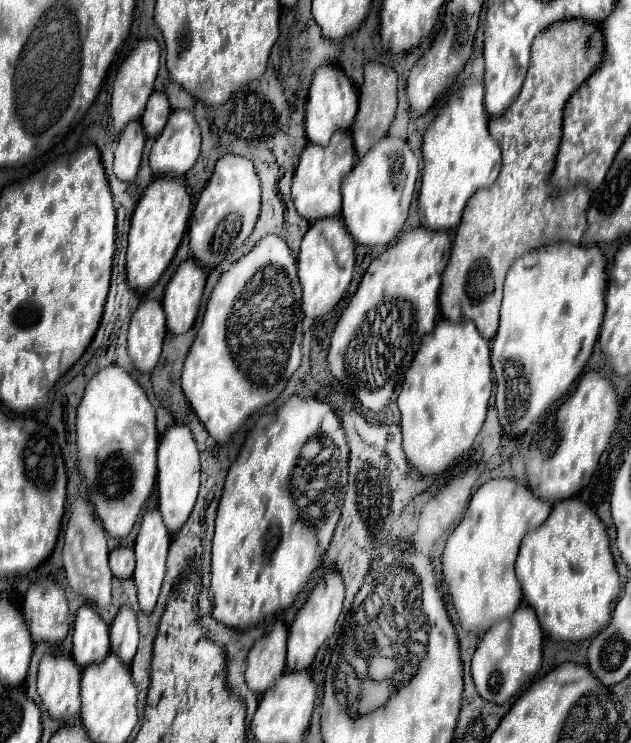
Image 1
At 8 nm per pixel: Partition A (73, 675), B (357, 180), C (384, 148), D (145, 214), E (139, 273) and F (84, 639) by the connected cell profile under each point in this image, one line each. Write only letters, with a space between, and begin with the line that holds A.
A
B C
D E
F

